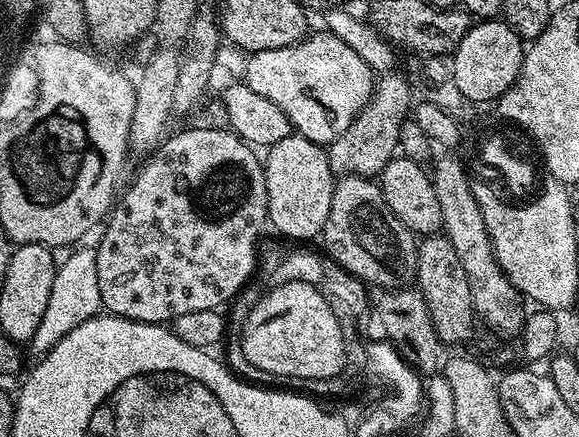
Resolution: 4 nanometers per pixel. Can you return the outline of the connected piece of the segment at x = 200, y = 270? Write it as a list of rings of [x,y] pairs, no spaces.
[[[187,126],[187,131],[179,135],[171,134],[157,151],[149,156],[150,159],[142,167],[142,172],[134,179],[134,184],[117,200],[108,222],[102,240],[96,244],[95,259],[99,278],[100,297],[102,306],[111,315],[122,319],[131,319],[137,323],[157,323],[159,325],[173,324],[175,319],[184,317],[184,313],[200,313],[201,311],[217,311],[225,308],[225,303],[245,285],[253,273],[254,267],[260,263],[260,246],[258,238],[262,235],[262,226],[268,223],[268,185],[266,184],[266,169],[259,152],[250,144],[239,139],[233,131],[227,129],[200,129]]]

